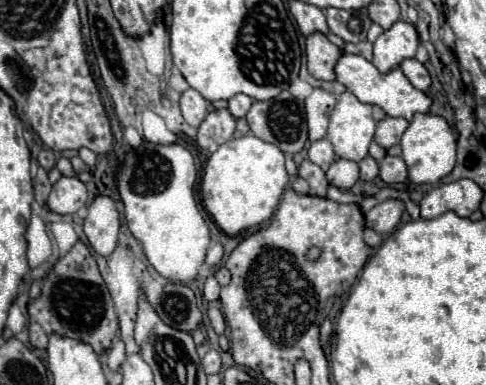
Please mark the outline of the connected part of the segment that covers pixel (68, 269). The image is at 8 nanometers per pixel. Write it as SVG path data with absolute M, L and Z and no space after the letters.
M77 242L43 280L41 296L29 302L29 338L35 348L47 348L47 338L53 332L77 338L93 346L97 354L111 348L111 338L117 332L117 314L109 290L99 274L97 262L83 242Z

